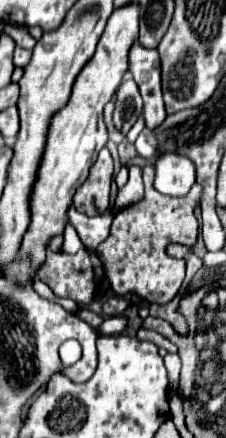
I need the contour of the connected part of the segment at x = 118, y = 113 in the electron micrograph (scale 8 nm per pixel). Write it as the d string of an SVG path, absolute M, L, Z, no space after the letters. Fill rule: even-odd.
M126 77L114 95L114 125L124 135L142 113L142 97L132 77Z

